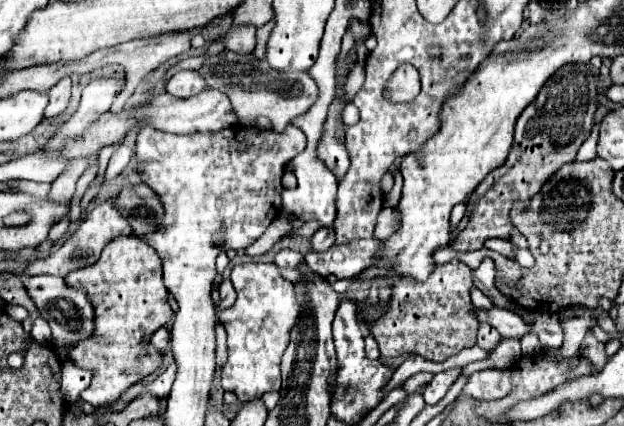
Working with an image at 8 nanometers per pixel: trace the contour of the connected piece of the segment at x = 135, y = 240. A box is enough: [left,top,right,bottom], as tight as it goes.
[64,237,174,407]

